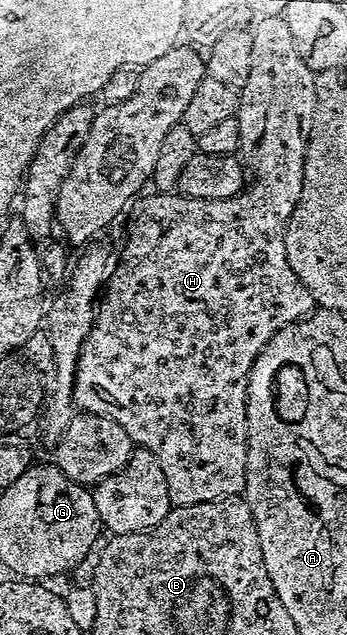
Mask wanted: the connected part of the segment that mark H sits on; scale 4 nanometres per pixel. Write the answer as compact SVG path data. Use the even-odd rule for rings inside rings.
M284 16L261 17L252 26L251 39L251 75L247 83L239 90L241 102L237 108L239 123L240 156L251 174L251 180L240 193L222 201L207 199L191 199L174 191L171 193L150 192L150 197L142 196L132 206L129 217L129 230L125 233L125 246L121 249L121 258L116 258L113 274L103 290L97 306L97 314L93 320L91 331L83 343L83 351L79 355L79 363L75 371L75 387L73 403L81 413L94 413L107 419L115 419L123 431L133 440L134 446L151 451L155 459L159 459L159 467L163 467L163 475L167 479L167 491L170 502L174 506L191 503L207 503L217 501L221 497L236 497L245 492L245 468L247 467L247 447L249 446L249 424L247 423L247 387L251 367L263 351L263 347L283 327L301 321L314 312L315 302L311 291L291 271L291 263L287 263L287 247L285 232L287 223L299 203L299 195L303 191L303 167L309 146L309 136L313 130L313 120L317 114L318 78L303 63L299 50L295 47L295 39L291 36L291 27L287 27Z

